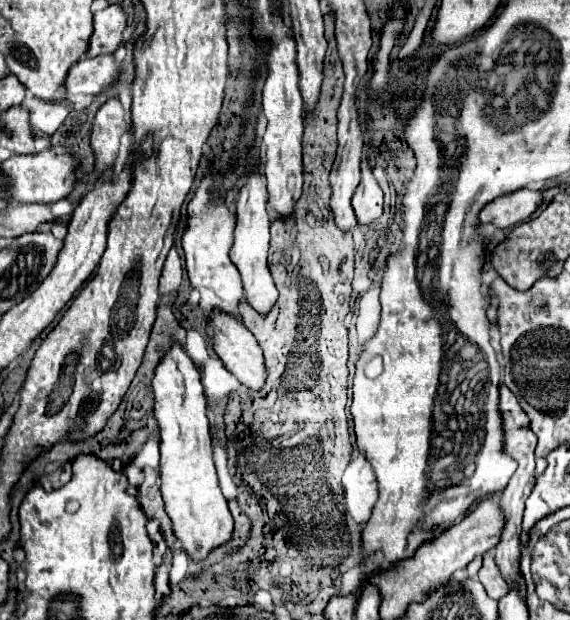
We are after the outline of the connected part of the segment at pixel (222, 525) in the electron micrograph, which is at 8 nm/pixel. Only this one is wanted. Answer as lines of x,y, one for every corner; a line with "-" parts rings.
174,340
154,368
152,392
154,418
160,428
160,492
182,548
194,560
202,560
212,548
232,536
234,520
216,478
200,372
180,342

